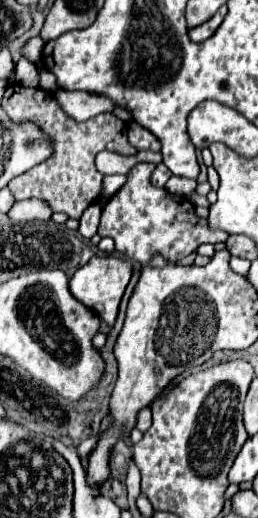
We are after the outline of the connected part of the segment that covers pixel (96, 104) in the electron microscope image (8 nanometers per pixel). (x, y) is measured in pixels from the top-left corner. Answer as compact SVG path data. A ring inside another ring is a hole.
M58 90L56 100L64 108L68 116L72 116L78 122L90 120L102 112L112 112L124 122L130 122L130 112L114 102L110 102L104 96L98 94L88 94L88 92L68 92L68 90Z

